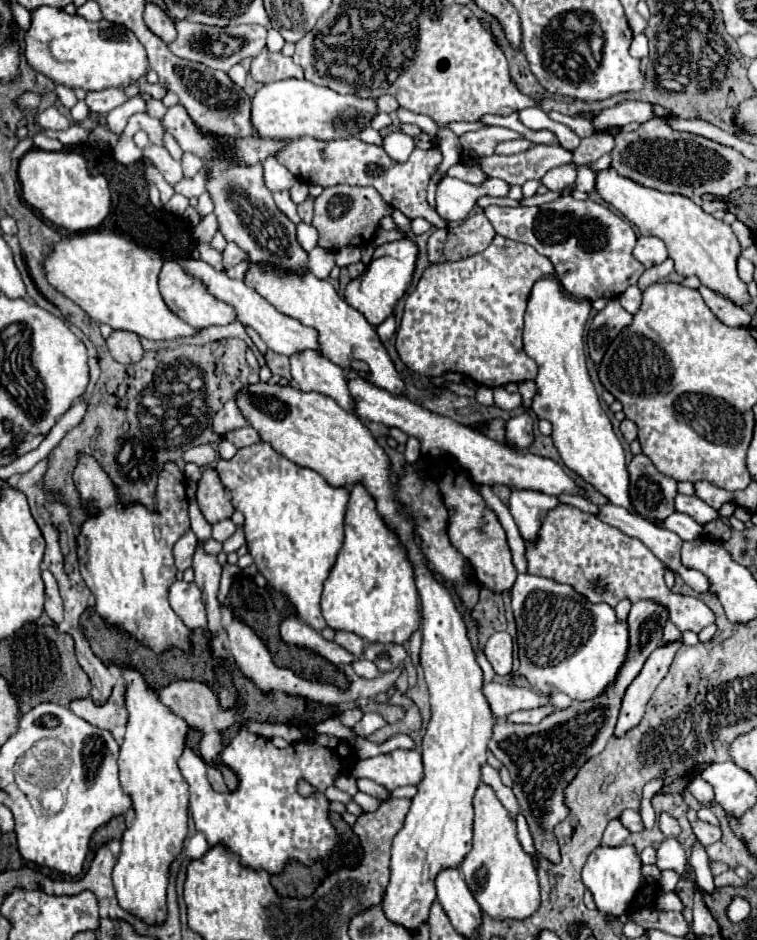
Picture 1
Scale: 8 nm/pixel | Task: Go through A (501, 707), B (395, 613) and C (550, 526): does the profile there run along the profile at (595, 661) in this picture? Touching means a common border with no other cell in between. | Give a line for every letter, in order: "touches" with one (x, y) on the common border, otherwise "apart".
A: touches (538, 691)
B: apart
C: touches (559, 582)

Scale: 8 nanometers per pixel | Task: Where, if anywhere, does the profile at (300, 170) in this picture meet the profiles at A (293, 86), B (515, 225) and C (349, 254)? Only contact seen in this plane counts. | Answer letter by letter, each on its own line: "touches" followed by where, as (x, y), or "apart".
A: touches (318, 139)
B: apart
C: apart

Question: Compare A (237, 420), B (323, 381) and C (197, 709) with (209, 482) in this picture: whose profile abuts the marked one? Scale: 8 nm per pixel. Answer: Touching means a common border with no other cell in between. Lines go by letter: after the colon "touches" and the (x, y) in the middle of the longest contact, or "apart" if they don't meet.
A: apart
B: apart
C: apart

